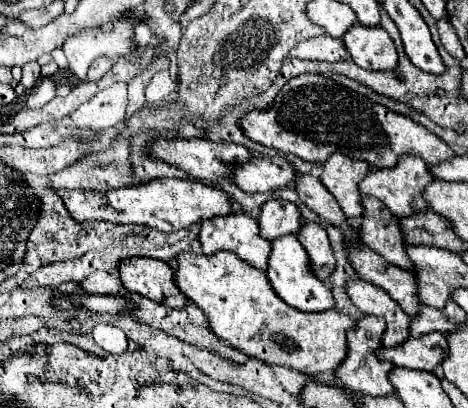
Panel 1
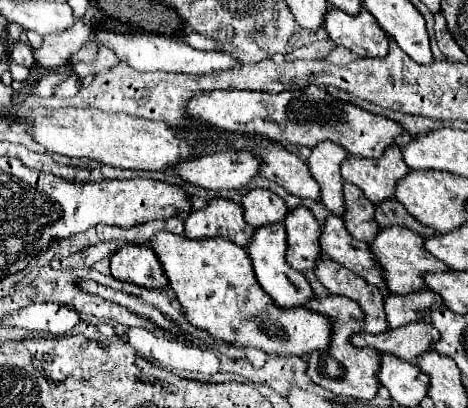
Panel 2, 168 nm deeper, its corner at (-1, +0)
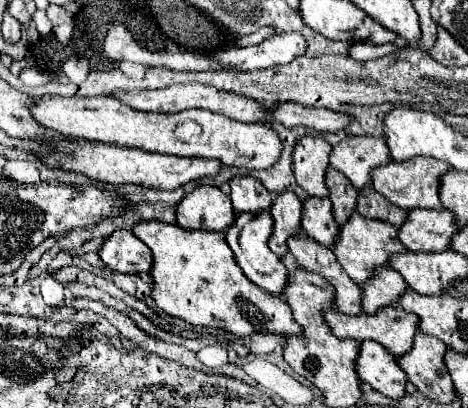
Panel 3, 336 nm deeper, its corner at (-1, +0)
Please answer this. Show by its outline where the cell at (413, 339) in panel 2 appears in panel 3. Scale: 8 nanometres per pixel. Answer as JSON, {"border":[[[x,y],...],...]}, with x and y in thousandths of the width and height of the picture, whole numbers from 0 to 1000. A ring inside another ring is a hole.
{"border":[[[818,755],[814,765],[788,775],[788,770],[771,770],[771,775],[737,775],[729,765],[716,760],[699,760],[694,765],[694,784],[707,799],[712,819],[720,828],[754,828],[763,838],[780,838],[780,833],[801,833],[810,843],[818,843],[840,873],[857,877],[865,873],[865,863],[874,863],[874,853],[882,853],[882,828],[891,819],[891,775],[882,775],[878,765],[865,765],[861,755]]]}

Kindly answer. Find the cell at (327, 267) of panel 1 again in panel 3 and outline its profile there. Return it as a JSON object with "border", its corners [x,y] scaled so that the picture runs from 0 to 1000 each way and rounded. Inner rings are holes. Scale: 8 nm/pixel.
{"border":[[[605,471],[583,490],[579,529],[588,539],[588,564],[575,583],[575,608],[596,632],[605,632],[618,618],[618,578],[639,578],[643,569],[643,520],[647,495],[626,471]]]}

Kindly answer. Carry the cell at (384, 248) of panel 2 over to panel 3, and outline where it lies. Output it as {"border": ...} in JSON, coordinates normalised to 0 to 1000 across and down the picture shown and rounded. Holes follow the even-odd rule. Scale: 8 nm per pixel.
{"border":[[[754,520],[746,544],[729,559],[712,618],[720,627],[720,642],[733,652],[733,662],[771,701],[788,691],[788,672],[797,672],[797,657],[831,652],[835,627],[870,618],[870,608],[857,598],[857,588],[848,588],[848,554],[814,539],[793,539],[771,529],[767,520]]]}

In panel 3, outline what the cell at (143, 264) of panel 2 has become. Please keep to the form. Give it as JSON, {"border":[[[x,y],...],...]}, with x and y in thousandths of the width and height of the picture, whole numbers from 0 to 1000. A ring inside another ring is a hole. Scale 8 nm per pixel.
{"border":[[[271,564],[241,569],[212,613],[212,627],[229,657],[259,672],[318,672],[327,642],[318,608],[310,608],[310,598],[301,598],[301,588],[293,588],[293,578]]]}

